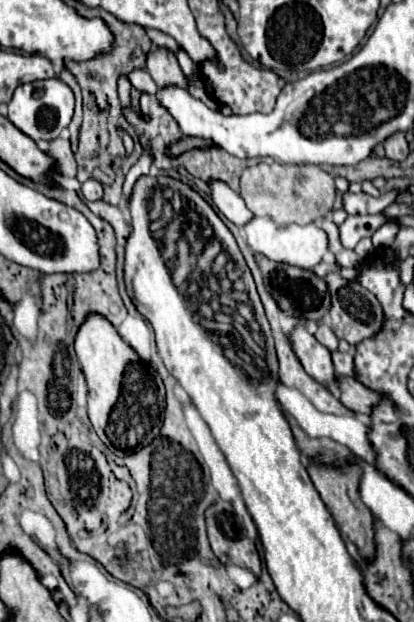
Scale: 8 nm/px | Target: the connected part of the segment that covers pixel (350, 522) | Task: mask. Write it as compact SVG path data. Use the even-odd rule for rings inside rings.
M312 462L312 466L308 466L308 474L316 486L316 490L320 492L324 504L328 506L328 510L332 512L340 532L354 544L356 548L356 556L358 560L364 562L372 562L376 556L376 540L374 540L374 518L370 508L360 500L358 496L358 486L360 486L360 476L362 470L358 466L346 466L346 468L332 468L332 466L322 466Z

